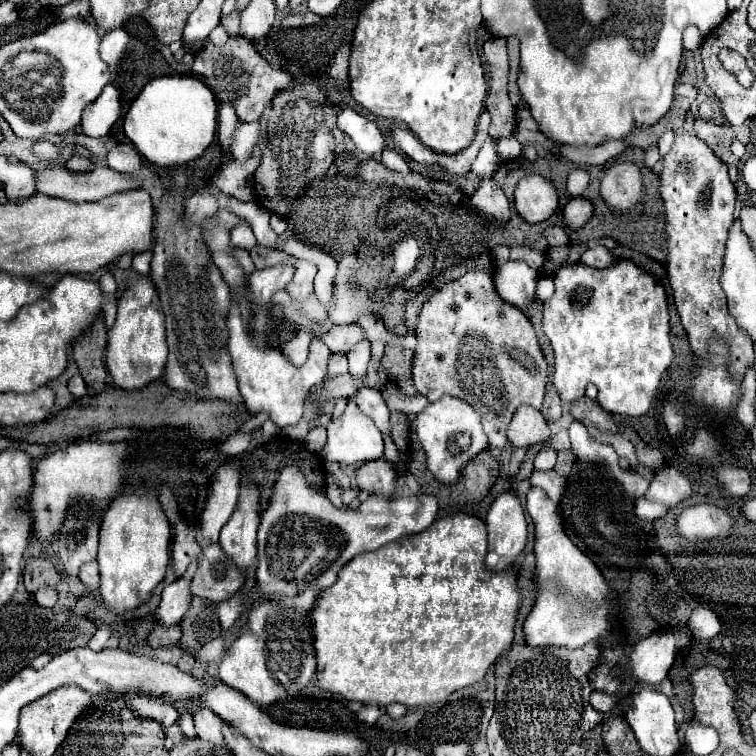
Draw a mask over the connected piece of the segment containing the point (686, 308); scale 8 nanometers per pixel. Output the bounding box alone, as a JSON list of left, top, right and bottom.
[660,133,754,377]

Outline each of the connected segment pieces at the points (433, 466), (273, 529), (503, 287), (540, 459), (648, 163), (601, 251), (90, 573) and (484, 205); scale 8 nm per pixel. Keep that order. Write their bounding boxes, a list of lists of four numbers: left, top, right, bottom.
[[416,395,488,485],[258,467,438,597],[494,261,538,309],[534,449,556,471],[644,143,660,169],[580,245,618,269],[80,561,100,591],[470,175,510,221]]

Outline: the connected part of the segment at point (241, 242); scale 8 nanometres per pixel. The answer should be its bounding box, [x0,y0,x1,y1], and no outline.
[230,223,256,249]

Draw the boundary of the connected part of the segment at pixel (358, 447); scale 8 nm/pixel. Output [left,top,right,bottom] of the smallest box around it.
[322,399,384,465]

